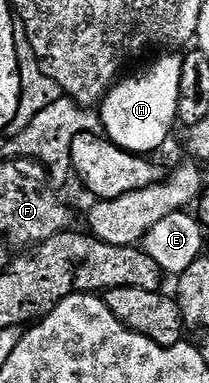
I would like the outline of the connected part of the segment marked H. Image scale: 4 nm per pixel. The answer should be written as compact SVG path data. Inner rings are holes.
M163 54L152 68L136 76L124 75L111 87L101 101L101 128L106 139L123 150L136 154L155 152L171 136L171 127L176 127L179 115L177 102L181 90L181 66L183 56Z

